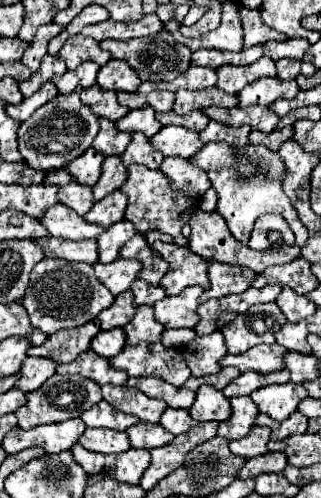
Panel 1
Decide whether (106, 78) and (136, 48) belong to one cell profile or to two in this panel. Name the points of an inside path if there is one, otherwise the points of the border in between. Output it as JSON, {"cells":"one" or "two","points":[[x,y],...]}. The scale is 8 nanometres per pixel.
{"cells":"two","points":[[112,58],[119,61],[127,62],[128,66],[131,67],[131,69],[139,76],[139,79],[142,82]]}

